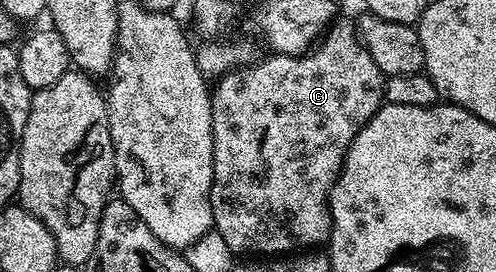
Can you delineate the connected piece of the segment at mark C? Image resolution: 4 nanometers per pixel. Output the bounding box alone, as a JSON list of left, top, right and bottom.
[211,16,385,256]

